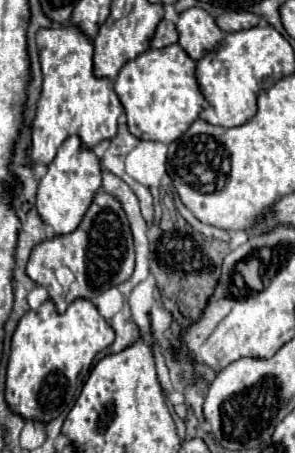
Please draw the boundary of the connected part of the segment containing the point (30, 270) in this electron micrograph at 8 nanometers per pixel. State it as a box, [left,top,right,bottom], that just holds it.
[26,191,134,313]

